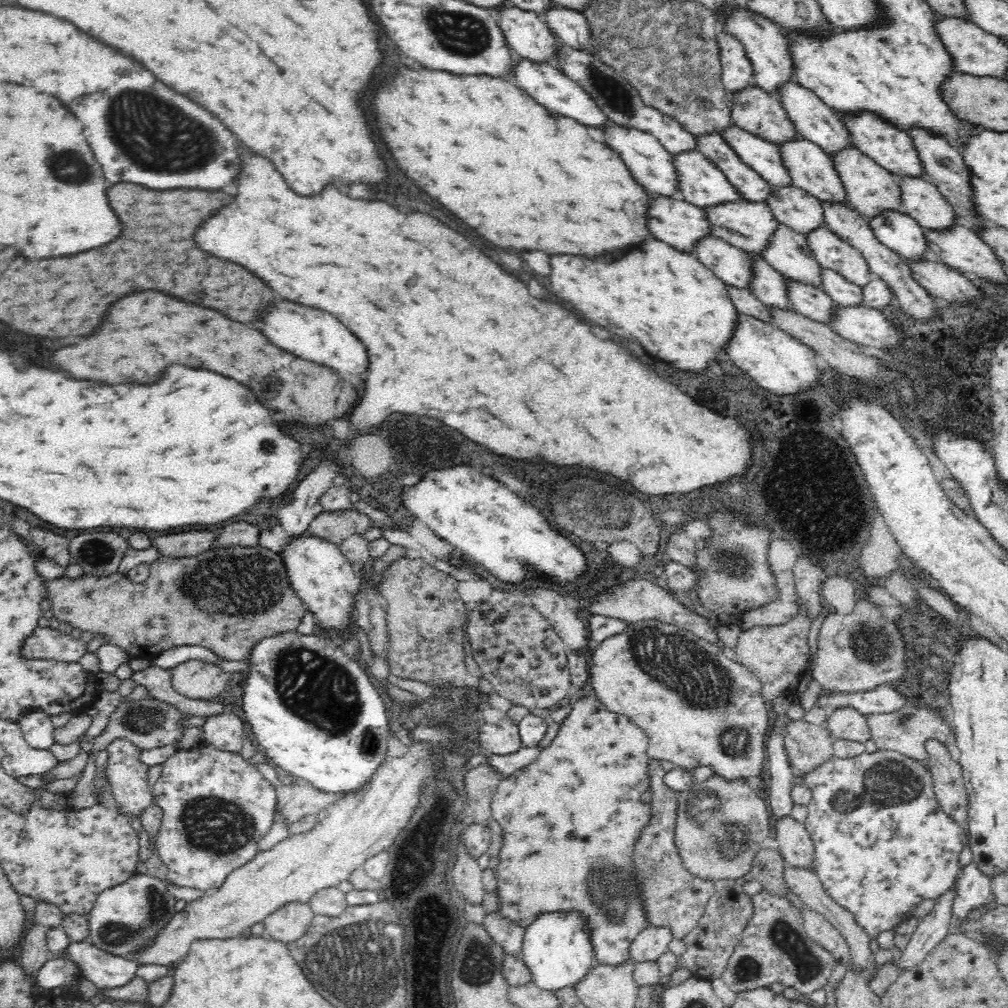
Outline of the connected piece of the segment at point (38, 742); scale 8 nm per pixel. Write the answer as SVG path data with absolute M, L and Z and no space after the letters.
M36 711L21 715L18 727L26 742L36 749L48 749L53 744L53 726L51 715Z

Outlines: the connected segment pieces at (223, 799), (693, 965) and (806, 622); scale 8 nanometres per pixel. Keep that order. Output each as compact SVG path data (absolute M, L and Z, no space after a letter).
M205 742L188 750L176 748L162 763L160 777L152 786L152 798L153 804L160 809L156 847L167 866L164 880L178 888L192 887L206 892L220 888L233 870L258 854L258 841L274 827L275 805L281 800L252 762L242 759L238 753L218 750Z
M732 880L715 882L714 894L707 902L704 913L697 925L681 940L686 950L679 957L679 964L690 971L691 978L704 978L711 982L721 978L729 958L740 940L744 926L752 917L753 906L750 896L743 891L743 886Z
M798 595L798 612L787 622L744 629L739 635L735 649L729 657L736 663L748 668L760 682L760 697L765 701L778 697L795 695L800 688L803 675L808 672L808 635L811 627L810 612L804 599Z

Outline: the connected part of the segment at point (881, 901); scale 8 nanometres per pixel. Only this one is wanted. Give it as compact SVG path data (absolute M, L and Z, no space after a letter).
M880 750L874 753L863 751L858 755L840 758L830 756L823 759L822 762L815 763L804 775L804 784L810 789L810 800L806 804L808 815L804 821L804 826L811 838L811 856L808 862L810 868L817 874L822 890L830 900L843 912L850 913L850 918L862 933L870 938L884 932L884 930L893 929L902 921L910 916L910 912L922 902L922 900L939 899L944 893L950 891L955 882L956 872L960 867L958 858L960 852L966 846L966 830L962 823L958 822L953 815L948 814L938 802L935 790L933 789L933 778L926 763L920 758L914 758L913 755L902 754L897 750Z

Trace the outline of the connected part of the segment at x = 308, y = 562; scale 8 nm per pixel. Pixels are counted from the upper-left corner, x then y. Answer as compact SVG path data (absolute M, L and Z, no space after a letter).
M290 534L288 542L278 553L291 588L311 611L320 631L348 629L353 616L353 598L363 588L361 572L346 558L341 547L328 538L310 534Z

